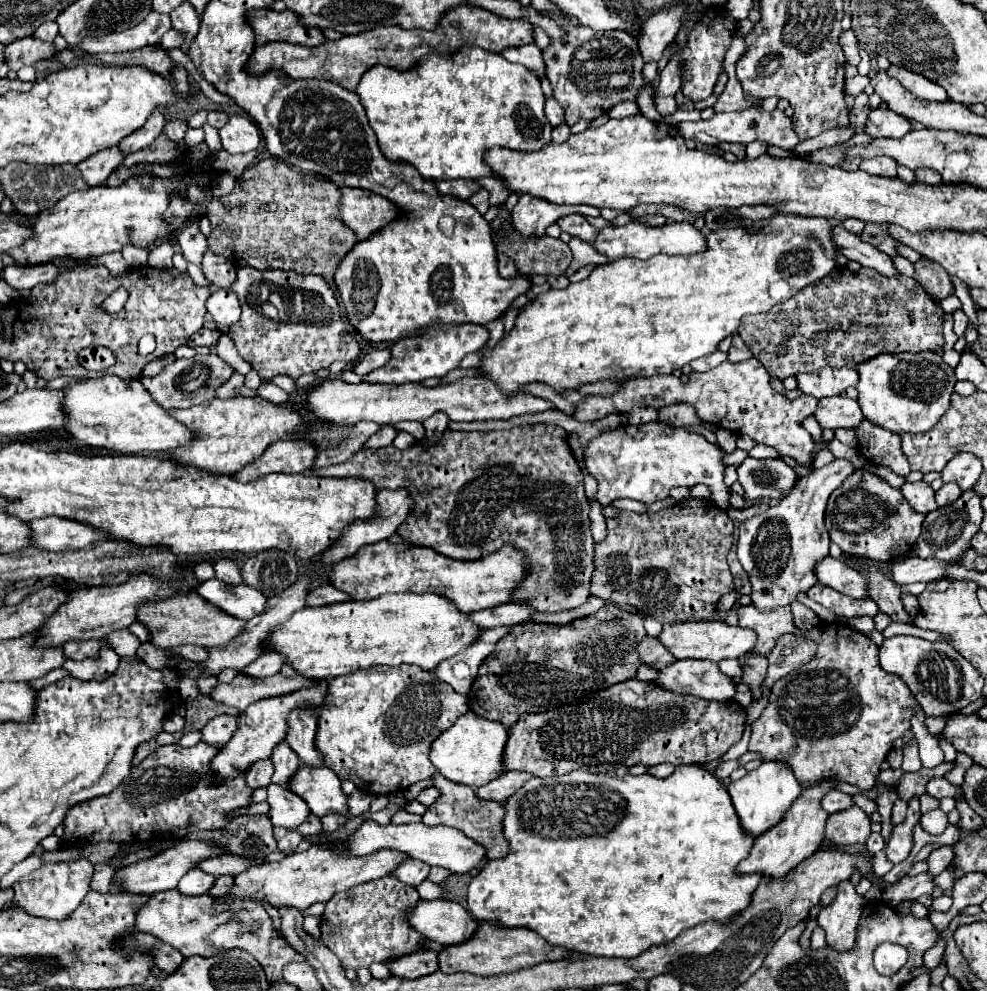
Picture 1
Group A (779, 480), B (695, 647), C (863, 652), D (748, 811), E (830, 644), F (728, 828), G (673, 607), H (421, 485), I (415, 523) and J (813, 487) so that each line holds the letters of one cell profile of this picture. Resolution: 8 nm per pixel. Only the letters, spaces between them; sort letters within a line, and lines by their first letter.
A
B
C E
D
F
G
H I
J

